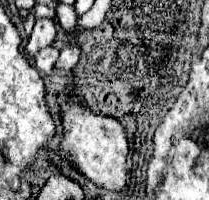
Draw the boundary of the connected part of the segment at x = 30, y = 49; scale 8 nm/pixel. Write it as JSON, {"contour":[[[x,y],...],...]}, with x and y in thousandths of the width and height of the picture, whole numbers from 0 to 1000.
{"contour":[[[172,90],[163,150],[124,220],[124,270],[163,280],[191,240],[220,240],[220,220],[249,220],[268,190],[268,110],[249,90]]]}

